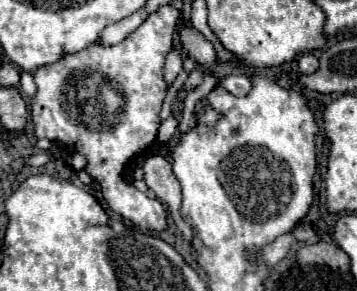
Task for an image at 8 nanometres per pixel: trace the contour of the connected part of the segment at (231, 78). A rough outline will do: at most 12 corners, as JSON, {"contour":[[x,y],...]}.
{"contour":[[242,72],[228,74],[220,86],[234,96],[246,96],[252,88]]}

